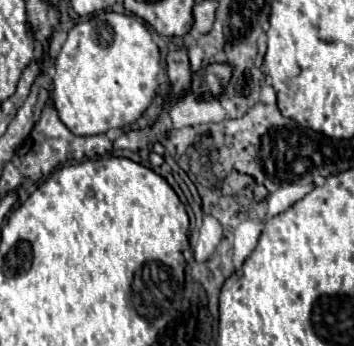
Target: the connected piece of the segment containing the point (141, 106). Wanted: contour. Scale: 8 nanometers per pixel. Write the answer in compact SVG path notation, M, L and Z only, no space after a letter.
M97 13L89 21L77 23L69 31L69 37L55 59L51 99L55 103L59 119L75 135L101 135L109 129L131 127L155 97L157 73L161 69L159 61L159 47L153 43L149 29L135 15Z

